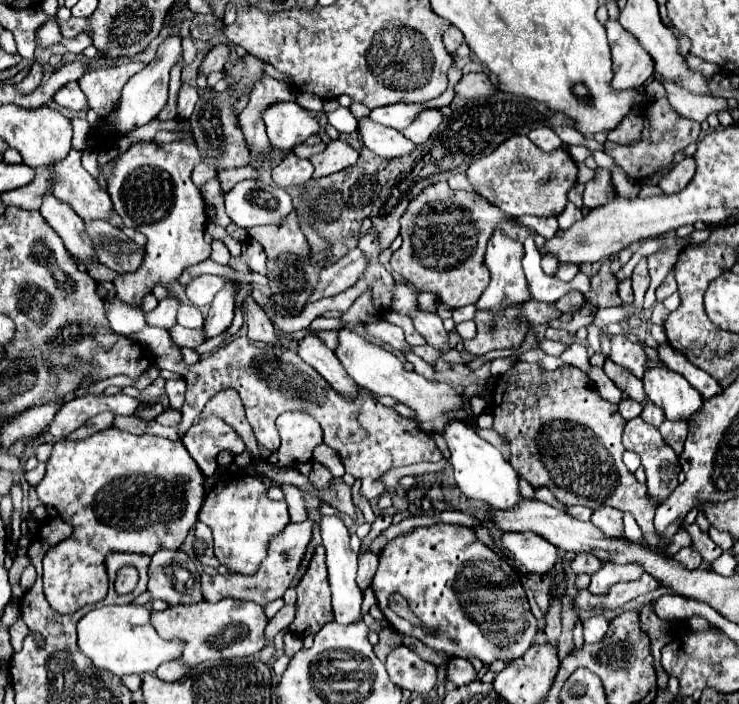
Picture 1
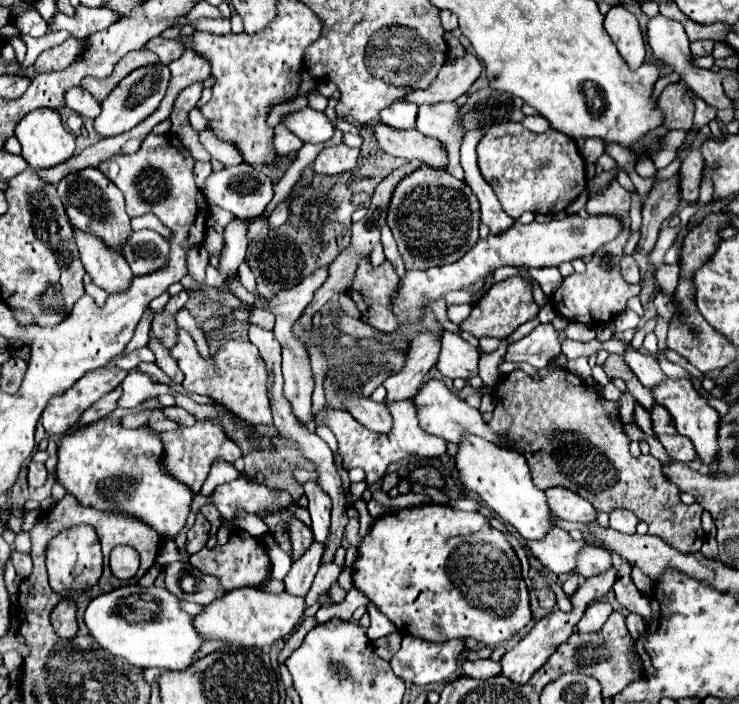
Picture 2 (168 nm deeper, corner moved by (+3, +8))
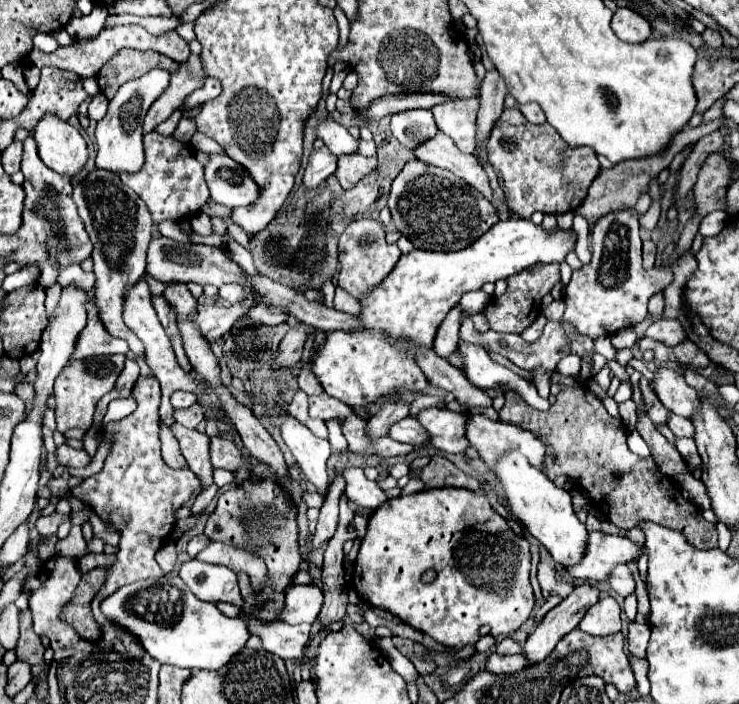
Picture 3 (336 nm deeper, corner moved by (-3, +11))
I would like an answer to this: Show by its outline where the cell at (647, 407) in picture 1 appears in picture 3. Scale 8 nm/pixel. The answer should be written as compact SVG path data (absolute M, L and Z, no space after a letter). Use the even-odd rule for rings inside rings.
M672 413L668 419L668 427L676 437L694 437L694 427L686 417L678 417Z

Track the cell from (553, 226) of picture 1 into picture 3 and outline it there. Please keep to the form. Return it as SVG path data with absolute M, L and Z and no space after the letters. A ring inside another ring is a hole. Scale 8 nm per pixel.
M454 99L432 107L434 121L442 133L448 133L462 153L476 150L476 113L478 99Z

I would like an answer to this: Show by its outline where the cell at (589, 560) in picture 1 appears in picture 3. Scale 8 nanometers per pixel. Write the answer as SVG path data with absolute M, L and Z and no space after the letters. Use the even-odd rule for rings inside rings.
M618 565L618 569L614 569L614 573L610 573L610 581L608 585L622 597L628 597L634 591L634 577L630 573L630 569L626 565Z

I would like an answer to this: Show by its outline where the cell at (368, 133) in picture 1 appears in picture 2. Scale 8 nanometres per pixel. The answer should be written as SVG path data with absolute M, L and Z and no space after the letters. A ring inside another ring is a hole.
M376 124L374 132L382 150L392 156L398 156L404 160L420 160L422 164L438 170L446 170L448 166L448 156L442 150L440 140L436 138L424 136L418 130L396 132L386 124Z

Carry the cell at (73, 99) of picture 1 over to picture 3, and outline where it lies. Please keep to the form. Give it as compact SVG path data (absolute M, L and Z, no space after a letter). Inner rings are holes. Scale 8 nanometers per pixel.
M98 93L96 97L92 97L92 101L88 105L88 117L92 121L100 121L106 115L106 109L108 109L108 99L102 93Z

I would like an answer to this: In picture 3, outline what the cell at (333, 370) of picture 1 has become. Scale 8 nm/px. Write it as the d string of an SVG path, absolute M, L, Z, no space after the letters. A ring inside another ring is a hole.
M404 417L402 421L390 425L388 429L388 435L394 439L394 441L400 441L400 443L410 443L410 445L420 445L420 443L426 443L428 441L428 433L422 429L422 425L412 419L412 417Z

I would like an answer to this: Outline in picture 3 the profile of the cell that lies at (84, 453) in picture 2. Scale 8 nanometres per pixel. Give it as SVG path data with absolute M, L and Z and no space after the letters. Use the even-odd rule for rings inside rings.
M68 445L56 447L56 457L58 463L64 467L88 467L92 461L92 457L84 449L74 449Z

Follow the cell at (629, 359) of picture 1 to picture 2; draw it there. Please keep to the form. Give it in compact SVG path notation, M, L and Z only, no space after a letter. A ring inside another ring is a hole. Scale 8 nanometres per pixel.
M630 348L626 354L624 354L624 360L628 362L628 366L632 368L632 372L638 376L638 380L642 382L642 386L646 388L656 388L660 382L666 380L664 372L660 370L660 364L658 360L644 352L644 350L634 350Z

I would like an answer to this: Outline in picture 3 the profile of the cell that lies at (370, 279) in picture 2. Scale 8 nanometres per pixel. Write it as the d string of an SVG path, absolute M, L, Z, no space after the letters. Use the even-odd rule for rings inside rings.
M366 217L352 221L346 227L346 231L340 235L340 243L338 243L338 261L340 261L338 285L358 301L364 301L370 289L376 289L376 285L380 285L380 281L384 281L392 273L400 257L402 257L400 249L384 241L384 231L380 229L376 219Z

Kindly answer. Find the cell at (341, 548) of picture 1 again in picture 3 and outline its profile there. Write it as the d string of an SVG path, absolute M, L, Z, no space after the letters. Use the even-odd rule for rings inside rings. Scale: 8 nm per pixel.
M286 419L280 427L282 439L292 451L298 467L304 473L304 479L316 489L318 495L326 499L330 489L330 477L326 469L326 461L330 457L330 443L326 439L316 437L304 423L298 419Z

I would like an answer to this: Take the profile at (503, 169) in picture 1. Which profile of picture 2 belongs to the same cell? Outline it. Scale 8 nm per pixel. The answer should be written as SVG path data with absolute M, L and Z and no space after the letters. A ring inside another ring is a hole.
M520 122L494 124L478 144L478 164L482 176L492 184L502 210L514 220L526 210L534 214L562 212L568 208L566 204L572 204L586 190L586 164L576 140L556 130L534 134Z

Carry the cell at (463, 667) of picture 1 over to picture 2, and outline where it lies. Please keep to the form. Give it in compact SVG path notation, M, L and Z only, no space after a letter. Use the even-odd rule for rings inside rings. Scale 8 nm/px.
M488 658L488 660L468 660L468 662L464 662L462 670L464 670L464 674L470 676L470 678L488 680L488 678L500 674L500 672L502 672L502 666L500 666L500 662L494 662L494 660L490 660L490 658Z

